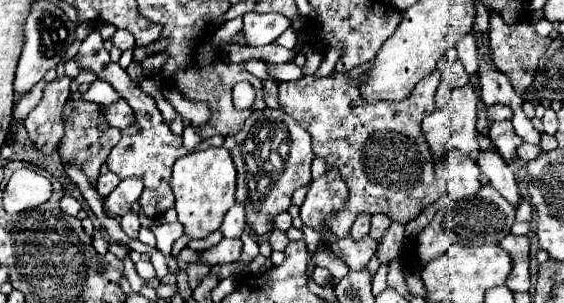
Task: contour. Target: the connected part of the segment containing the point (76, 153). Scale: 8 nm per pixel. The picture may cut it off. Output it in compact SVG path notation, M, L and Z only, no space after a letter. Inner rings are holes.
M68 99L64 109L62 109L62 119L64 119L64 139L58 145L58 153L62 157L64 165L74 165L78 169L84 171L84 175L88 177L90 185L96 185L96 179L100 175L100 167L106 161L110 149L120 141L120 131L118 129L108 129L108 131L98 131L98 105L90 103L90 101L72 101Z

